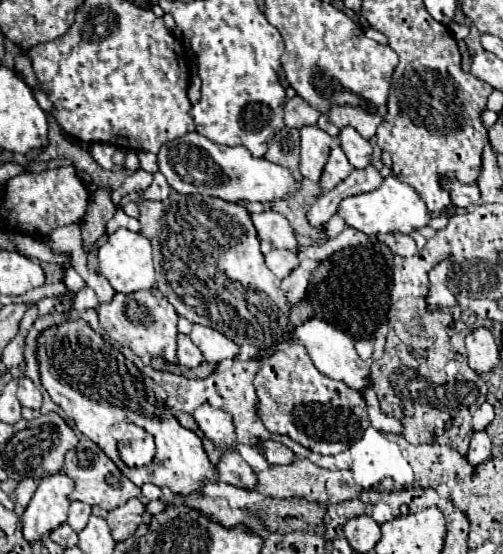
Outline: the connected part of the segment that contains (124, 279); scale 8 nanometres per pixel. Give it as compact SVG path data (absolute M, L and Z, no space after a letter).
M117 229L109 235L107 243L99 247L99 273L107 277L117 293L135 293L141 289L155 287L155 269L151 257L151 243L141 233L131 233L127 229Z

